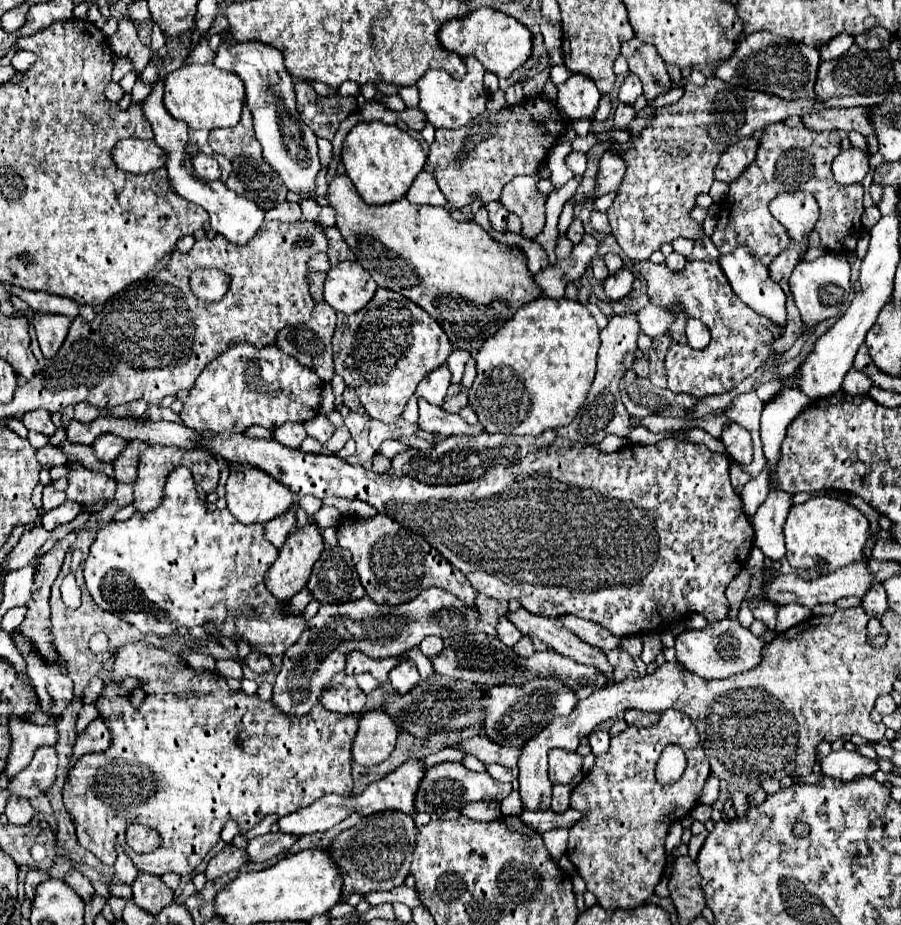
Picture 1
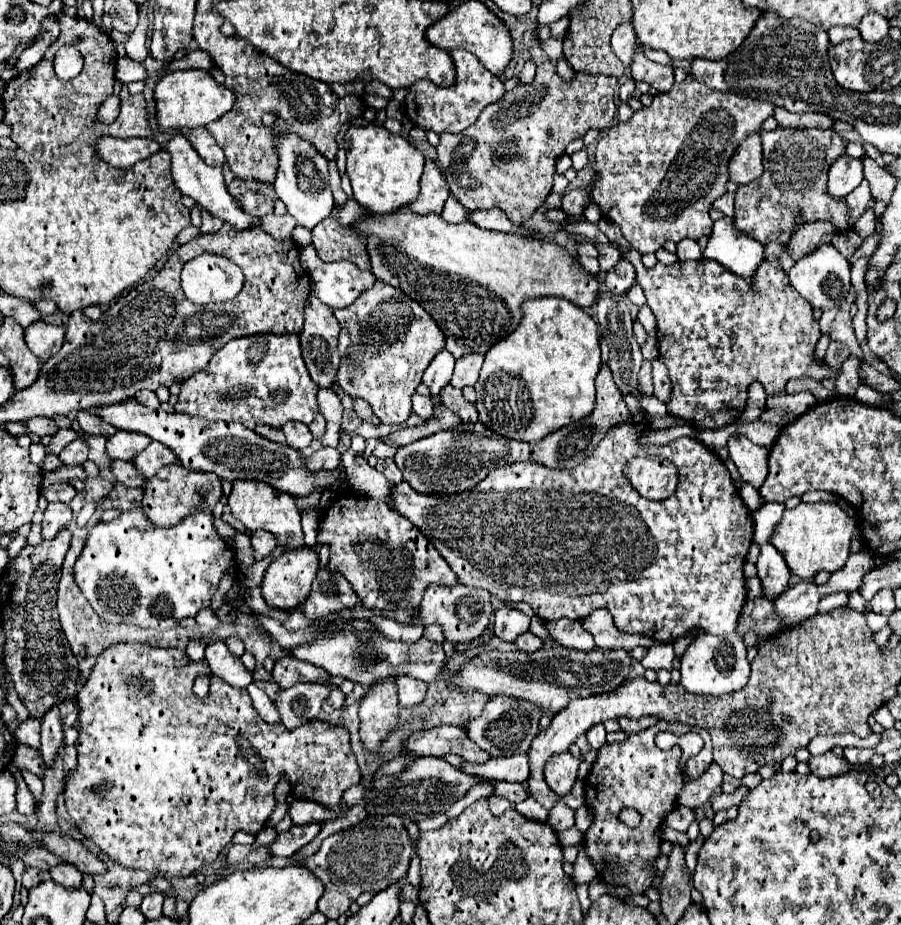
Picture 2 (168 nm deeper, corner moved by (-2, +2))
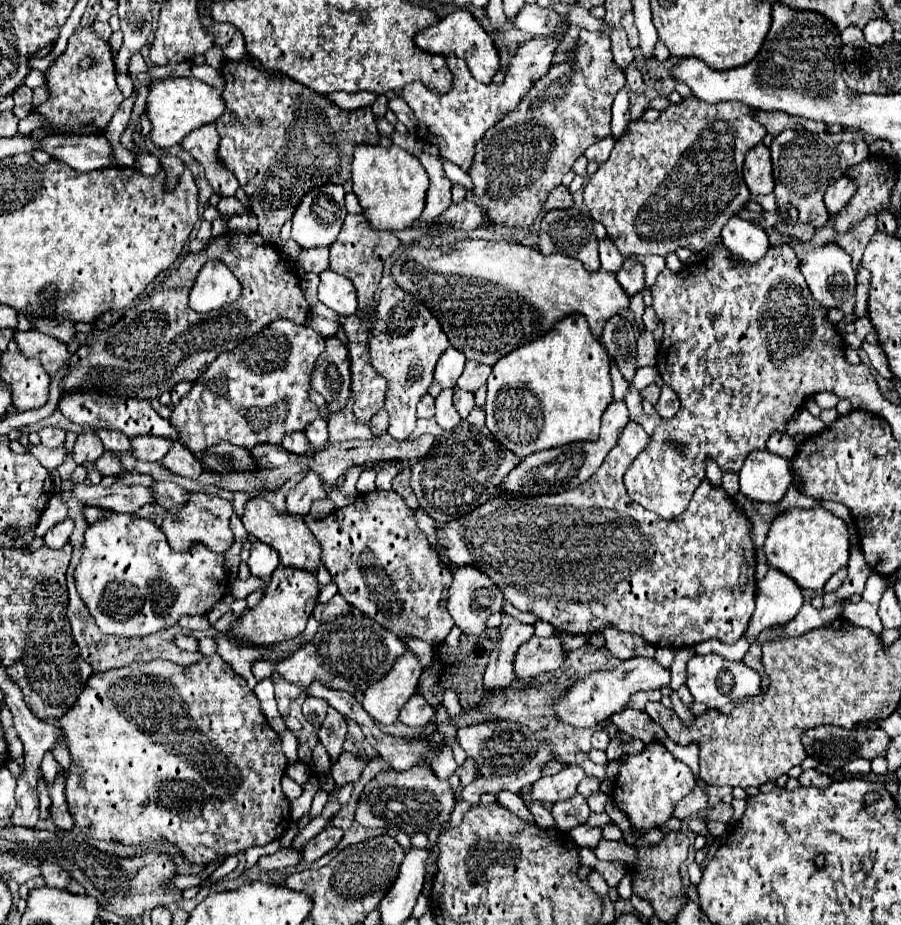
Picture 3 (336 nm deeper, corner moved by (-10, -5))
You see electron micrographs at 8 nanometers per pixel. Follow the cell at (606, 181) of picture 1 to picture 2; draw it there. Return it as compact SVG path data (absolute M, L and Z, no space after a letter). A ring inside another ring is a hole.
M574 188L574 190L568 190L564 196L562 196L562 210L570 216L580 216L584 212L584 208L590 204L588 200L588 188Z

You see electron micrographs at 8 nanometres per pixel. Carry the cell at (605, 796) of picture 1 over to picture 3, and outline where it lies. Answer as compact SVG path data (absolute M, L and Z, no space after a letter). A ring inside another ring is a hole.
M650 741L646 743L642 753L636 755L626 755L622 759L620 771L612 783L612 793L610 799L614 807L618 807L630 821L630 825L638 833L646 833L652 827L660 827L666 823L672 813L676 803L686 797L696 785L696 779L690 771L690 767L682 761L678 761L662 741Z

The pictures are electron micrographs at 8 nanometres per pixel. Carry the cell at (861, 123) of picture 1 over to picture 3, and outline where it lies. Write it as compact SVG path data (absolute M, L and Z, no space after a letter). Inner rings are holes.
M756 111L756 119L766 127L766 131L776 137L780 135L784 129L808 129L808 131L822 131L826 133L828 127L824 123L814 123L808 119L798 119L798 117L790 117L782 111Z

